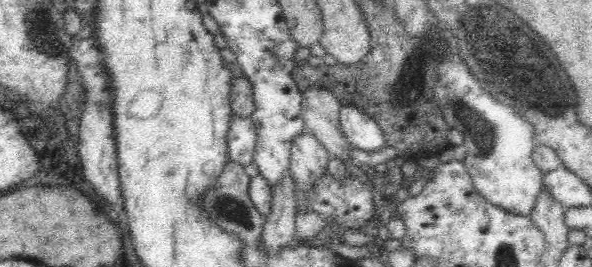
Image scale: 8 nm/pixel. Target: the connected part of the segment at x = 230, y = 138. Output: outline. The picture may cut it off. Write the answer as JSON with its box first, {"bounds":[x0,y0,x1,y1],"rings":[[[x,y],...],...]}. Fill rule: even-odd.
{"bounds":[227,113,257,167],"rings":[[[233,113],[227,129],[227,156],[244,167],[254,162],[257,133],[252,117]]]}

